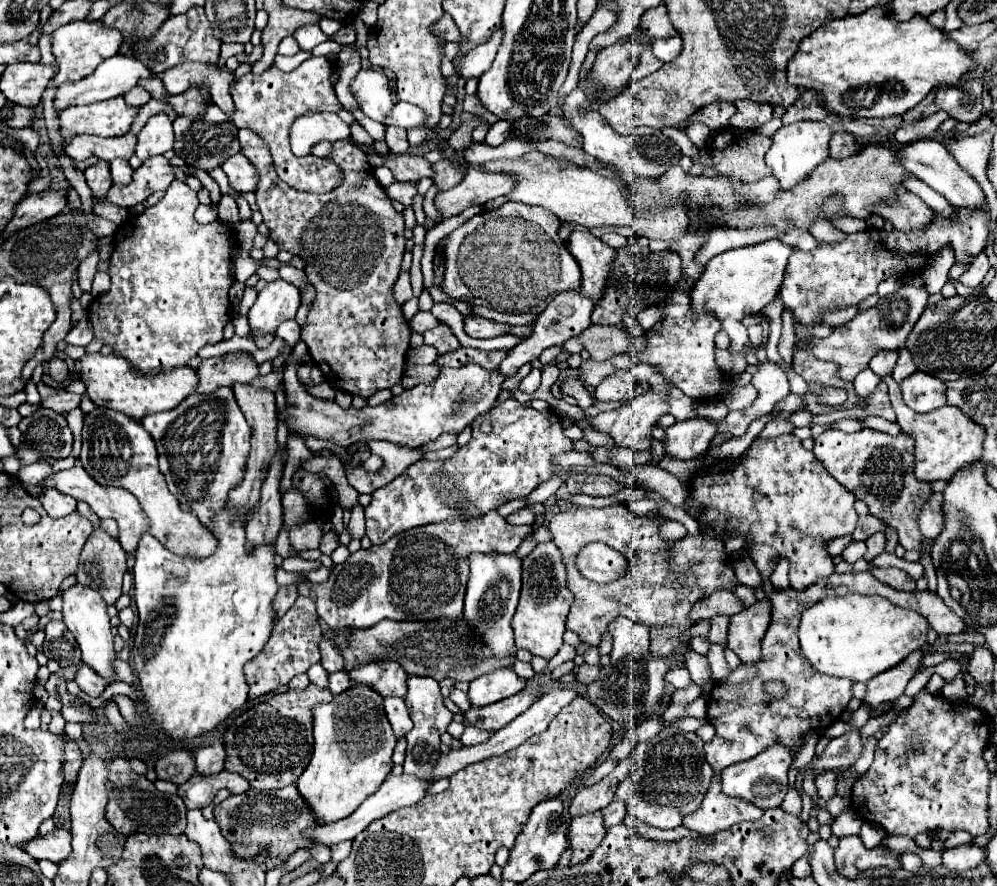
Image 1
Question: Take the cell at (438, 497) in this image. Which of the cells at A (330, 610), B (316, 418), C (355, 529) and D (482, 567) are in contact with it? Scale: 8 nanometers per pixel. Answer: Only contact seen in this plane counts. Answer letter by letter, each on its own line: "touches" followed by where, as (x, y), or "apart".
A: touches (433, 522)
B: touches (481, 414)
C: touches (365, 520)
D: apart

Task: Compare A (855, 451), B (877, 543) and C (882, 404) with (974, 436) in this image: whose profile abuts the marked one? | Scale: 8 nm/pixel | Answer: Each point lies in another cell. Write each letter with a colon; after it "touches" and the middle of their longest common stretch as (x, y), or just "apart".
A: touches (914, 459)
B: apart
C: touches (892, 407)

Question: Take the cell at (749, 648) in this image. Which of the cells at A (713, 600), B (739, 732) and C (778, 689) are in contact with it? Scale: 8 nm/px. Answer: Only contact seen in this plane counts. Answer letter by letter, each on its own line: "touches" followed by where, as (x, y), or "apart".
A: touches (736, 613)
B: touches (763, 638)
C: apart

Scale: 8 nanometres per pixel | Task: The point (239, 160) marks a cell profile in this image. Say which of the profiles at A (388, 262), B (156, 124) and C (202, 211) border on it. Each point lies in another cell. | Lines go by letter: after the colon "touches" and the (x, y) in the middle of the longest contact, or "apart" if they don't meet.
A: touches (254, 166)
B: apart
C: apart

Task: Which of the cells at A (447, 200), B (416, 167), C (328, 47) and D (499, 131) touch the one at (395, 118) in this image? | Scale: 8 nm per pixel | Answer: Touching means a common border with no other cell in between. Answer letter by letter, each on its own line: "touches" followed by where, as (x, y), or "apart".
A: apart
B: apart
C: apart
D: apart

